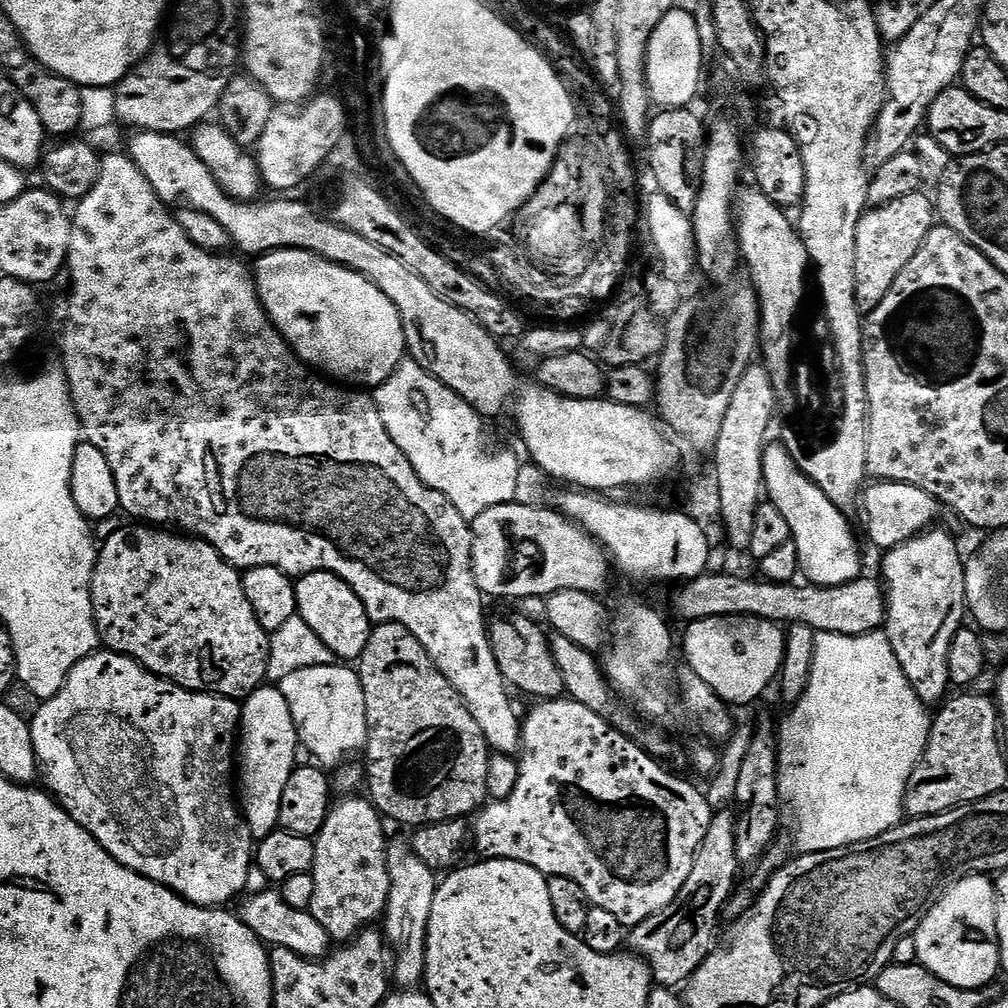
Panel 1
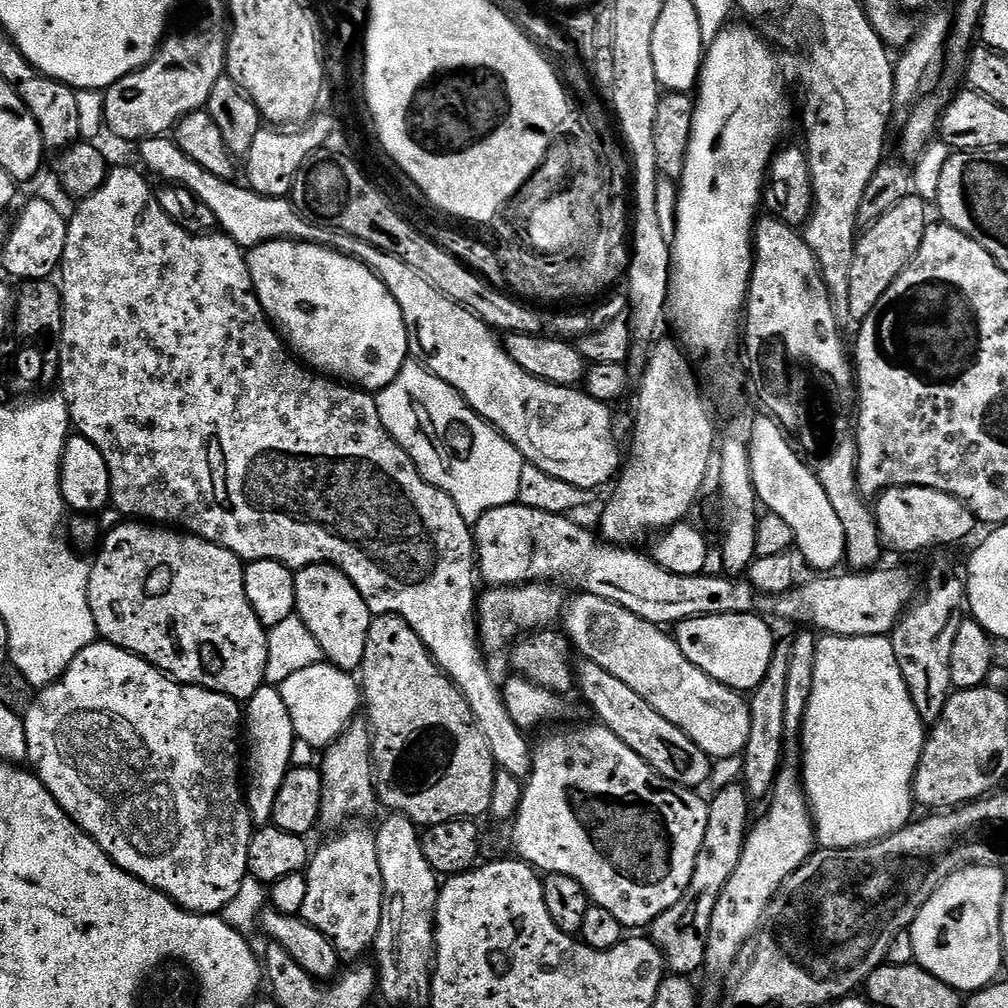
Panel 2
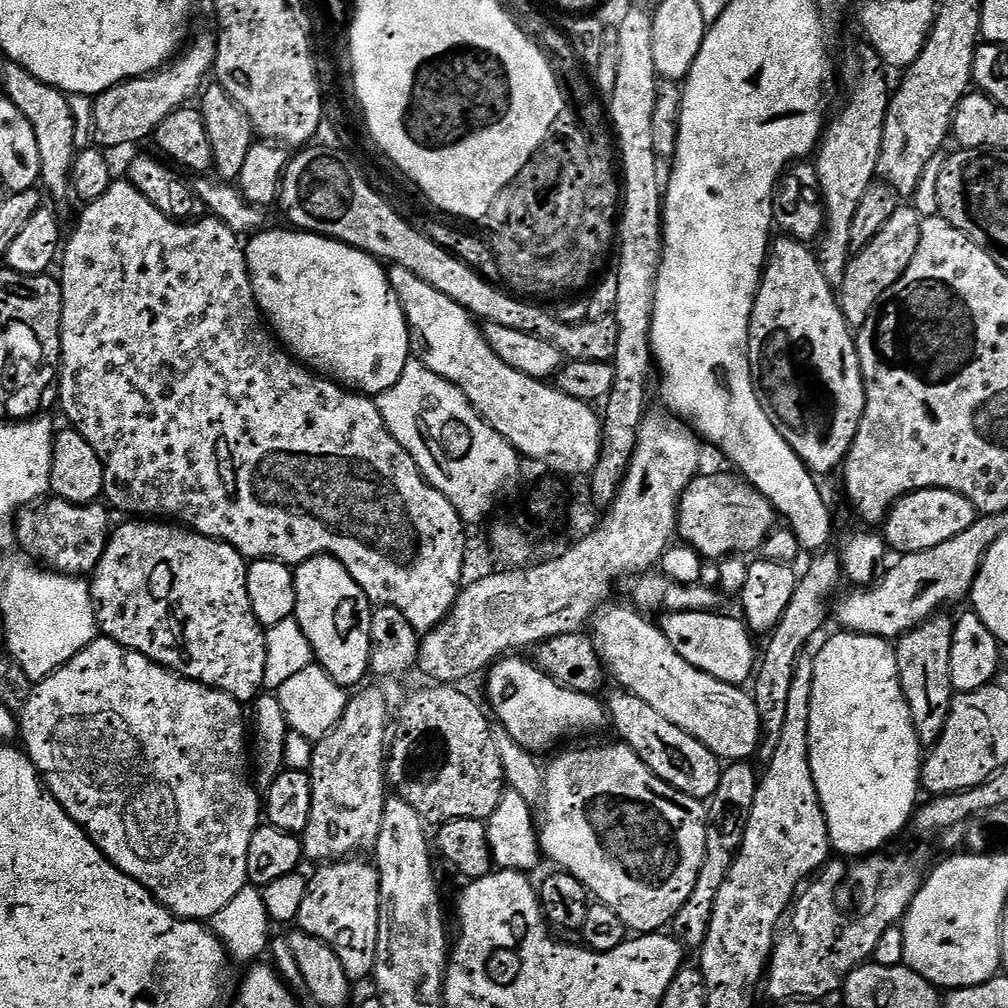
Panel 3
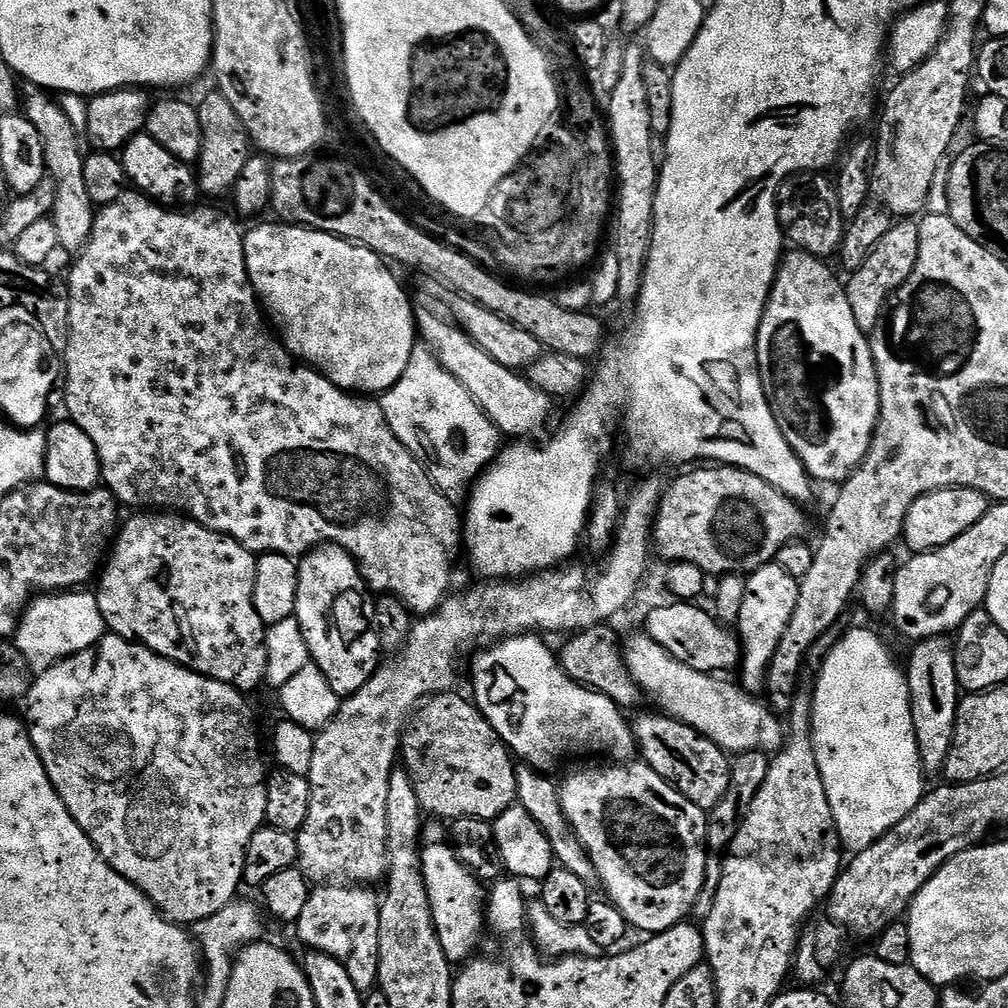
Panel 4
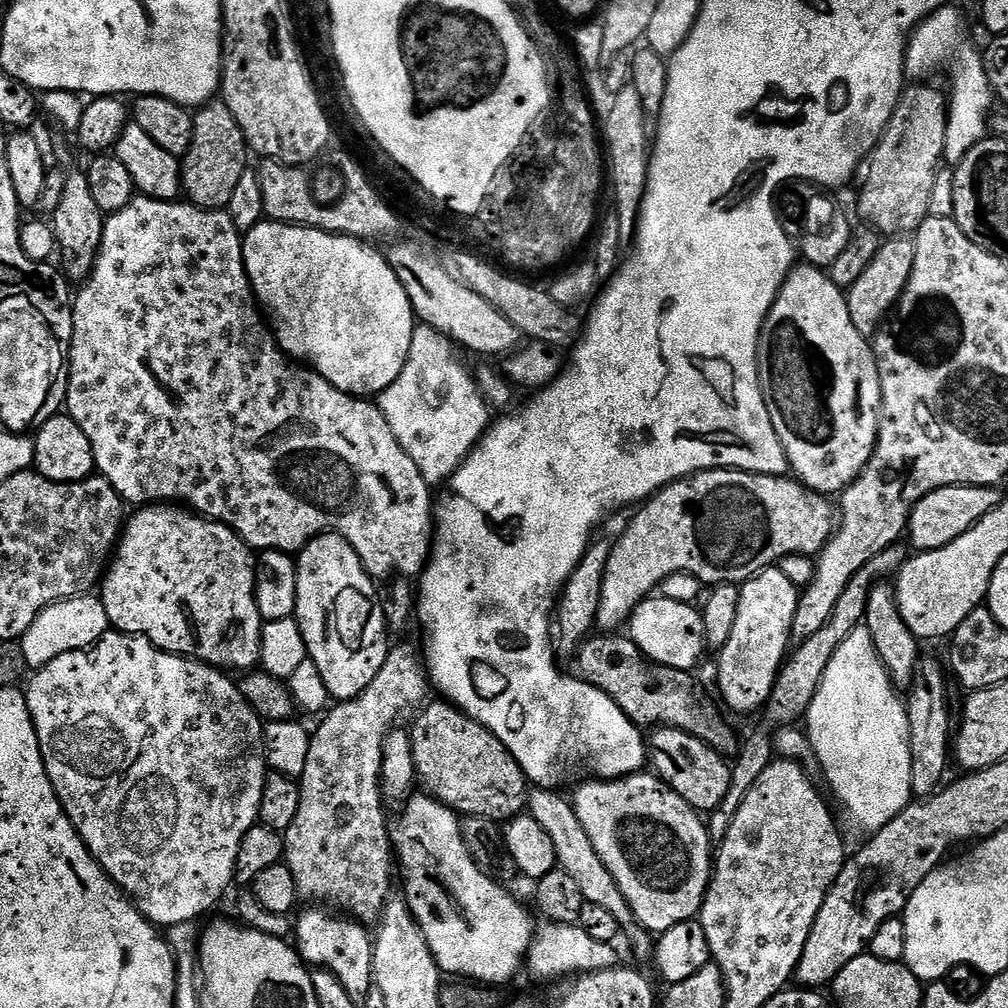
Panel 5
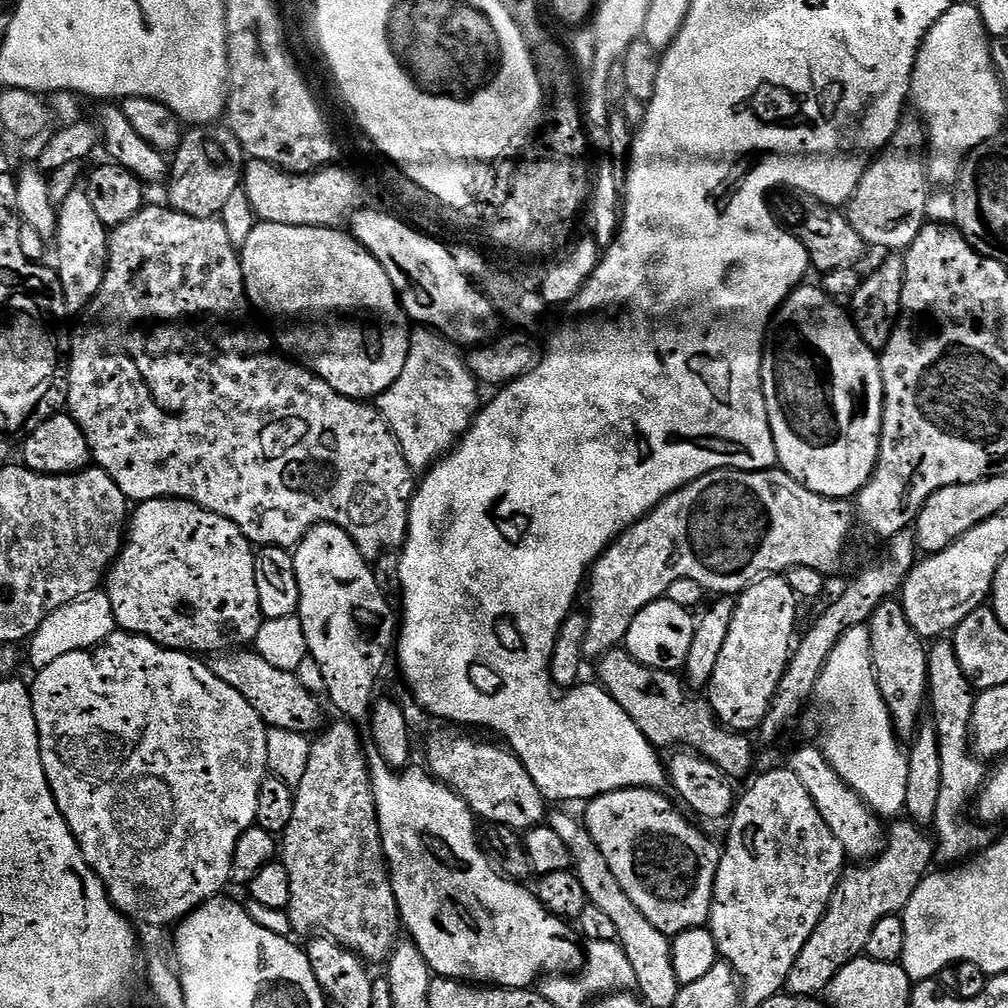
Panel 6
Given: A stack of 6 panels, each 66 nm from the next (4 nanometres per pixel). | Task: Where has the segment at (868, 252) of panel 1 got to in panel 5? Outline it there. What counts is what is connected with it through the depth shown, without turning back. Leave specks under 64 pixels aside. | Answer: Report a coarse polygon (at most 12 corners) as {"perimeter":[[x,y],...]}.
{"perimeter":[[885,239],[847,289],[850,322],[872,338],[914,270],[915,239]]}

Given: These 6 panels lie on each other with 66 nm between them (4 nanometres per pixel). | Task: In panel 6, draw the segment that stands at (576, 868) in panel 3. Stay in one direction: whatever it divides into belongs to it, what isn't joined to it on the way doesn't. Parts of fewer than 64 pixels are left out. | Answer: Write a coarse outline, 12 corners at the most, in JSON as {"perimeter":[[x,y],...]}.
{"perimeter":[[651,788],[582,819],[670,938],[707,925],[722,852]]}

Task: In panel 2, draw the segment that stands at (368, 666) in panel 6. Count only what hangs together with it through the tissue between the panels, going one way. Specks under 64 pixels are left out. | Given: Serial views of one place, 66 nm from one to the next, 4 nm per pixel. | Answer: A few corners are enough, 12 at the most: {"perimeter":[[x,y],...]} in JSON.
{"perimeter":[[296,572],[295,615],[327,663],[359,669],[373,615],[346,573]]}

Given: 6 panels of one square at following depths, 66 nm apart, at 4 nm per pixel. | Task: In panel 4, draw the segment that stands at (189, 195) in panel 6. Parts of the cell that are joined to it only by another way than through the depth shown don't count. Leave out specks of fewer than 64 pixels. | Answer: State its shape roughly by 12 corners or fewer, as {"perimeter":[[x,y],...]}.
{"perimeter":[[218,90],[198,100],[196,183],[227,197],[250,155],[248,132]]}

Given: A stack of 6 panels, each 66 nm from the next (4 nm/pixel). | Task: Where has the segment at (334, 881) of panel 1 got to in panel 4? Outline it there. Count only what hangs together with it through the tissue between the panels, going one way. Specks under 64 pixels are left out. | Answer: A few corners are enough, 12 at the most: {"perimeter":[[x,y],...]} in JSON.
{"perimeter":[[313,887],[294,931],[367,994],[380,979],[380,902]]}

